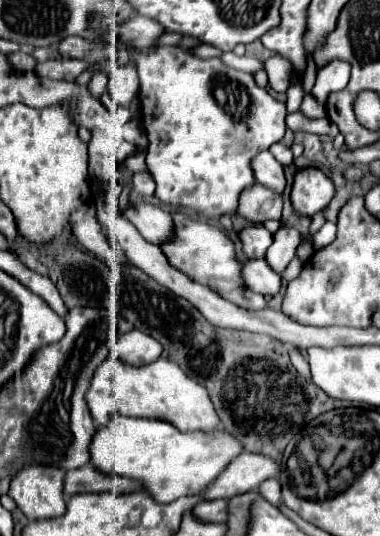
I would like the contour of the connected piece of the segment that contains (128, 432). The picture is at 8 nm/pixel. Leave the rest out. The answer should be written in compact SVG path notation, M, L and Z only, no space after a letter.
M115 415L107 427L97 427L91 441L91 463L103 473L143 481L145 491L149 491L155 501L171 503L185 495L201 495L241 451L243 443L235 441L223 427L211 433L181 433L167 421Z

